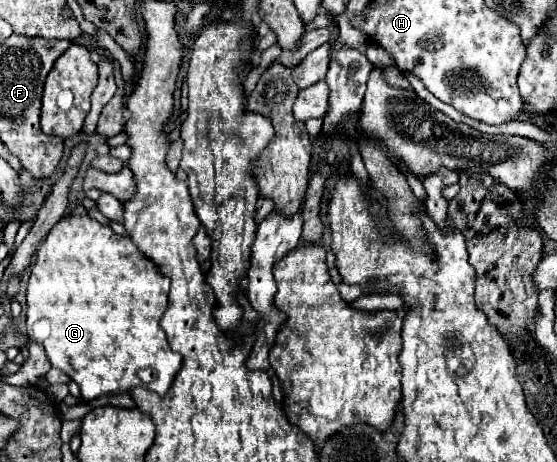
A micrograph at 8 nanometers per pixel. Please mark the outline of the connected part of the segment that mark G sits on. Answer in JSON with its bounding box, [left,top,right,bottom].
[26,214,183,402]

